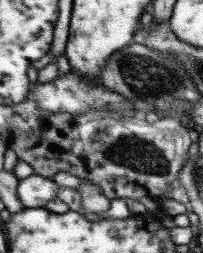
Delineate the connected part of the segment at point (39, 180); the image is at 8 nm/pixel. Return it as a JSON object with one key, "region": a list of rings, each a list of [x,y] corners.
{"region":[[[31,175],[26,179],[19,180],[16,194],[20,202],[27,208],[44,208],[45,204],[56,197],[60,185],[54,183],[50,178]]]}

